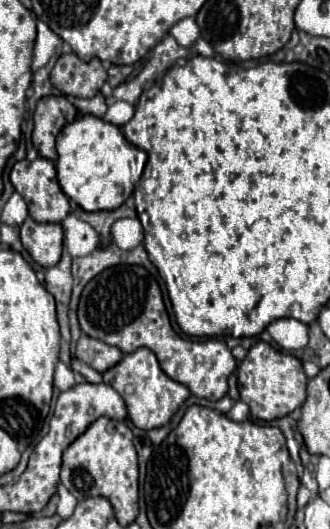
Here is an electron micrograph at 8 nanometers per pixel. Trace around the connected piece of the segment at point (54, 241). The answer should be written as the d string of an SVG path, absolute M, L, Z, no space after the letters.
M27 217L21 225L21 243L35 263L41 267L53 267L61 259L63 227L55 223L37 223Z

